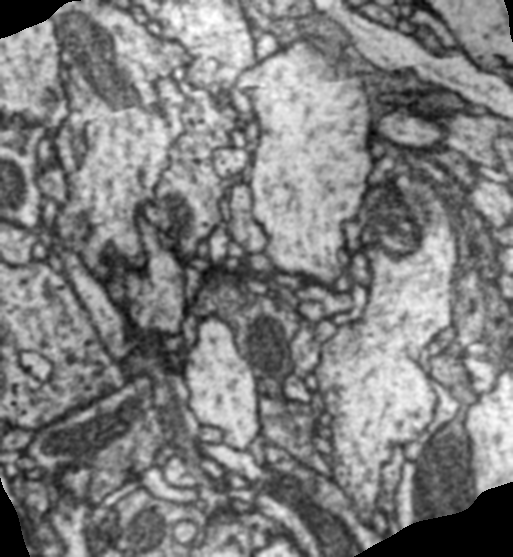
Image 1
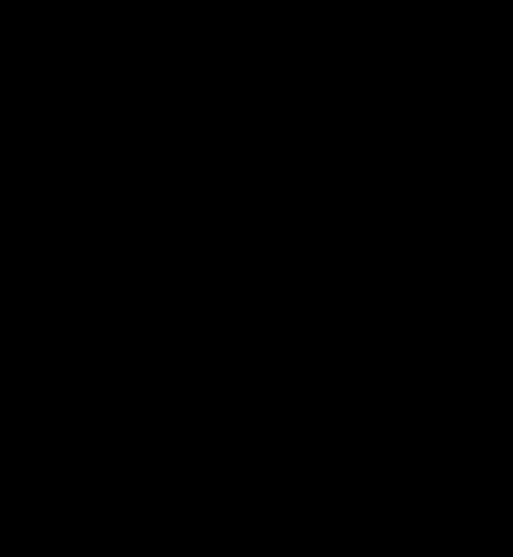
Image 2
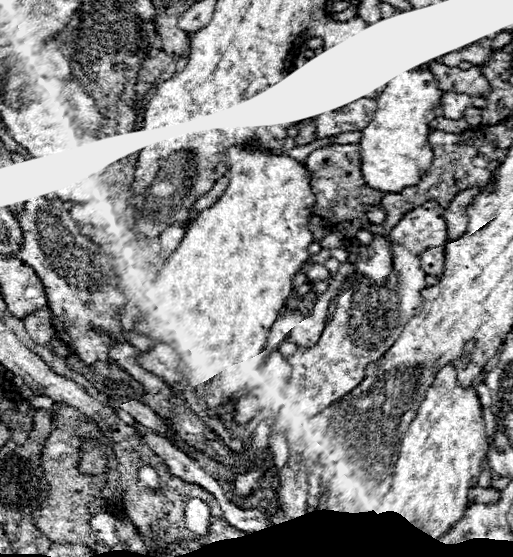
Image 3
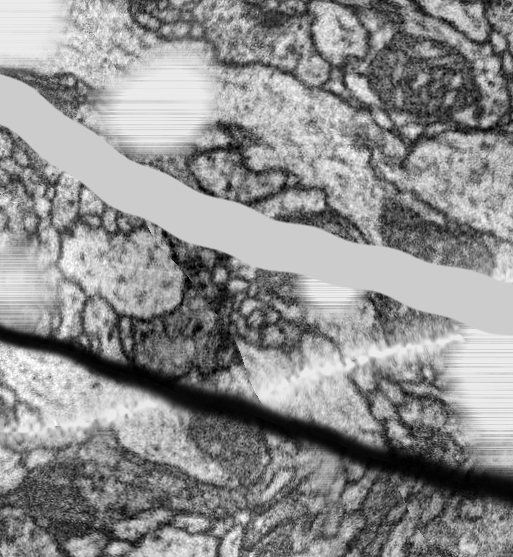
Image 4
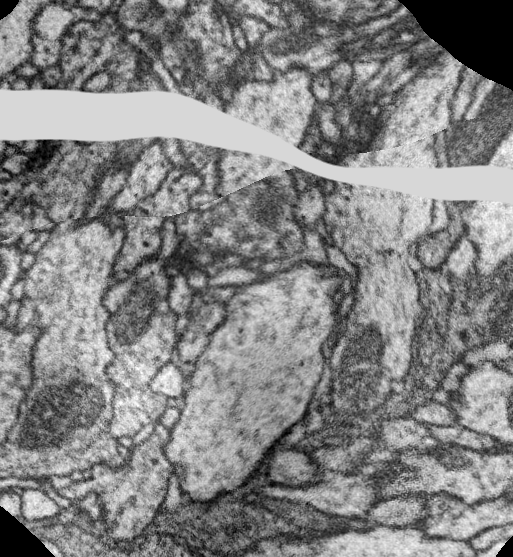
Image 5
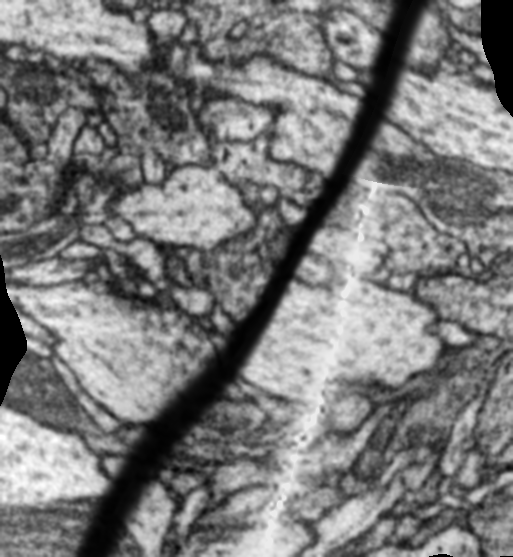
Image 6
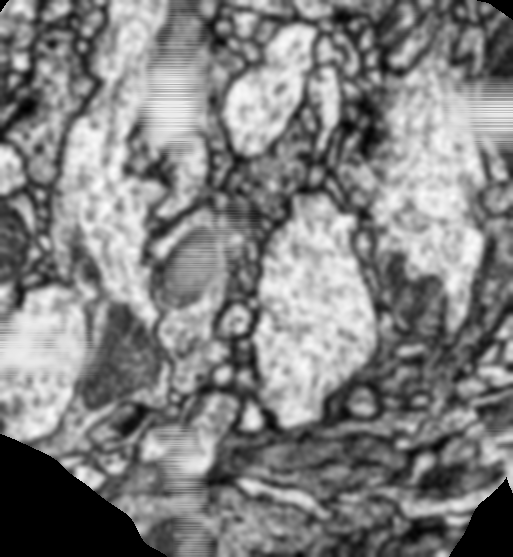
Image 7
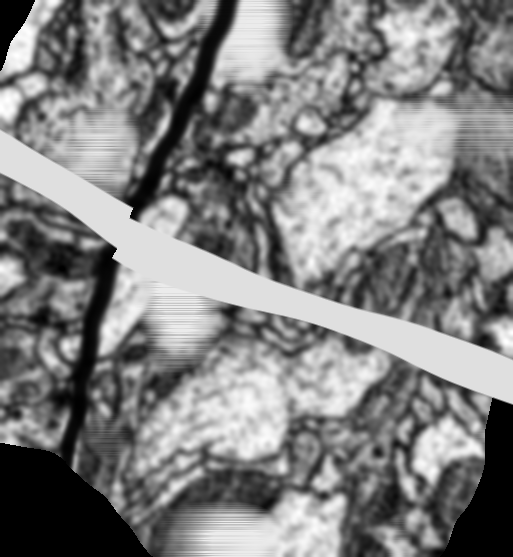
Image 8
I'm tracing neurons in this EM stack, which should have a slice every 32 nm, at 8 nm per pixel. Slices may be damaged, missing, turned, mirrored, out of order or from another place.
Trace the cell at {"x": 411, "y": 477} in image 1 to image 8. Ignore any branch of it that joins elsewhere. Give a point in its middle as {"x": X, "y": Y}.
{"x": 170, "y": 492}

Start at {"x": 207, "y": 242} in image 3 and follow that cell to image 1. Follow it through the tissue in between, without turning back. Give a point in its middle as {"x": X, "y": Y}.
{"x": 305, "y": 179}

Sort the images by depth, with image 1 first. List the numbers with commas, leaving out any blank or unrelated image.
1, 8, 5, 6, 7, 4, 3

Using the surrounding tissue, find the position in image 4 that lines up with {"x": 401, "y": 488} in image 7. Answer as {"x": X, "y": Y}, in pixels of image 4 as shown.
{"x": 383, "y": 552}

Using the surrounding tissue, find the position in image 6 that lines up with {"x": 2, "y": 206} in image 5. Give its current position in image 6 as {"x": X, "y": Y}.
{"x": 361, "y": 16}

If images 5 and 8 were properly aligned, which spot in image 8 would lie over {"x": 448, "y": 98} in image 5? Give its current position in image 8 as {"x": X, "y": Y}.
{"x": 171, "y": 454}

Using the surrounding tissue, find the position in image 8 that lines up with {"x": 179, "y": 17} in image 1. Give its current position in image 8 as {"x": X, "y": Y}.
{"x": 405, "y": 18}

